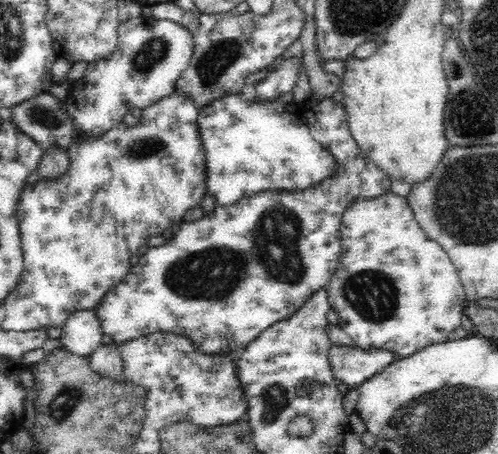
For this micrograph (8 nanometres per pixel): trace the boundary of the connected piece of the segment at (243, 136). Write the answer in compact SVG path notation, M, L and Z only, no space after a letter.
M242 92L225 94L204 105L197 116L201 142L205 147L205 186L207 196L217 200L217 206L229 206L241 199L263 191L297 192L318 185L323 179L333 176L336 171L333 155L311 136L306 123L305 106L274 99L261 102L257 98L245 97Z

